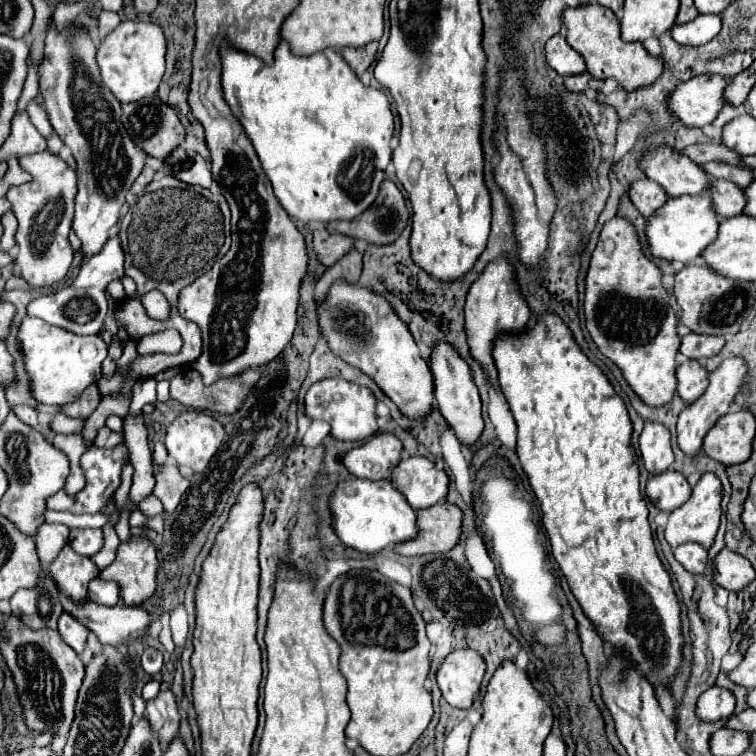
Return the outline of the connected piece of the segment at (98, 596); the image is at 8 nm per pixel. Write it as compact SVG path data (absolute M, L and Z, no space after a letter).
M96 577L90 587L90 601L98 603L98 605L118 605L120 603L120 587L116 581L106 581L102 577Z

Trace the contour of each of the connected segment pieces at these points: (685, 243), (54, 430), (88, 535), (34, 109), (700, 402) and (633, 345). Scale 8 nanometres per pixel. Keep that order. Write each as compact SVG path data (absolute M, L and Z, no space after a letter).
M682 195L670 197L662 209L656 211L654 217L646 223L646 237L650 245L650 253L668 261L694 261L718 235L718 217L712 207L710 195Z
M62 413L55 415L53 421L50 424L51 433L49 435L49 441L51 442L55 437L55 434L72 434L79 433L84 427L86 419L73 419L68 418Z
M72 529L68 545L74 547L74 551L82 553L84 557L90 557L98 553L104 545L102 529Z
M32 99L32 101L26 105L26 113L30 115L30 121L32 121L32 125L40 131L40 135L50 137L50 135L54 133L54 131L52 131L52 127L50 127L48 115L46 115L46 111L40 107L38 99Z
M734 355L734 357L728 357L724 359L712 373L710 373L710 385L708 389L704 391L704 395L700 399L696 399L694 403L690 403L688 407L682 409L682 413L678 415L678 445L680 449L694 457L700 453L700 447L702 447L702 439L704 435L708 433L708 429L716 423L718 417L726 415L730 411L730 405L734 403L736 395L742 391L742 385L744 385L744 377L748 373L748 365L742 357Z
M620 215L606 221L600 231L586 275L586 295L584 295L586 329L590 331L598 349L622 369L622 375L628 381L628 385L650 407L660 407L668 403L676 393L674 371L676 371L676 353L680 347L680 337L676 333L676 313L670 307L670 299L672 293L662 285L662 271L644 253L636 227L626 217Z

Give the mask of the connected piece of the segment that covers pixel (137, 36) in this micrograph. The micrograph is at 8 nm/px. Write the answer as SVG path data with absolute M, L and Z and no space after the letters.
M124 21L112 31L98 47L98 67L102 71L102 81L120 103L140 101L158 91L160 79L164 75L164 55L166 37L160 25L144 21Z

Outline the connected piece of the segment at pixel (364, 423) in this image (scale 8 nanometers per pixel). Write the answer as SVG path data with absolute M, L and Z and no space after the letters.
M322 379L322 381L314 383L314 385L308 389L308 393L306 393L306 413L308 413L308 417L328 421L330 427L332 427L330 435L336 437L336 439L342 439L342 441L362 441L362 439L372 437L372 435L378 431L378 423L376 423L376 403L378 403L378 401L376 401L374 393L372 393L368 387L362 387L362 385L344 381L344 379Z

